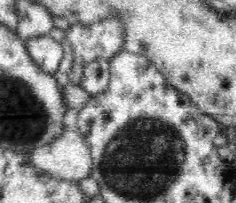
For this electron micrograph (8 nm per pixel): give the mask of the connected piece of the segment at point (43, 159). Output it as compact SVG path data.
M67 126L48 144L31 151L27 160L51 177L79 181L91 175L90 149L79 128Z

